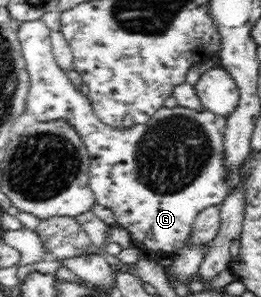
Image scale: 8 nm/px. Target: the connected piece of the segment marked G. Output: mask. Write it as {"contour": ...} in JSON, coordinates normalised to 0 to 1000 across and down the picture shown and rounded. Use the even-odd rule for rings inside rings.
{"contour":[[[165,67],[96,71],[73,84],[65,118],[115,279],[92,367],[142,407],[249,404],[310,458],[341,519],[341,630],[364,653],[368,684],[433,714],[444,758],[502,788],[510,828],[552,862],[602,872],[625,852],[667,859],[716,828],[755,721],[808,690],[843,694],[881,646],[858,495],[870,391],[808,370],[743,370],[716,357],[625,357],[556,418],[510,421],[494,434],[437,434],[387,414],[333,323],[284,296],[245,232],[218,219],[192,101]]]}

